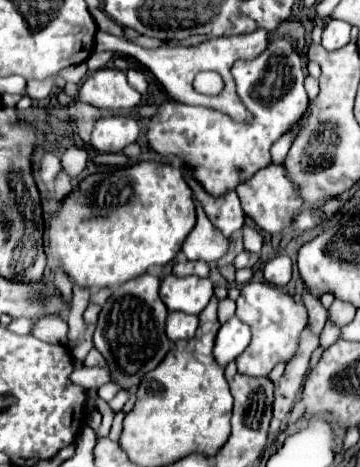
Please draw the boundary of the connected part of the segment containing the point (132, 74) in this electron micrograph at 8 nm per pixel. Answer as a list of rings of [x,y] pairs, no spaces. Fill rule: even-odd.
[[[129,68],[126,71],[127,80],[130,80],[130,84],[140,92],[145,94],[148,89],[148,81],[144,72],[140,68]]]

